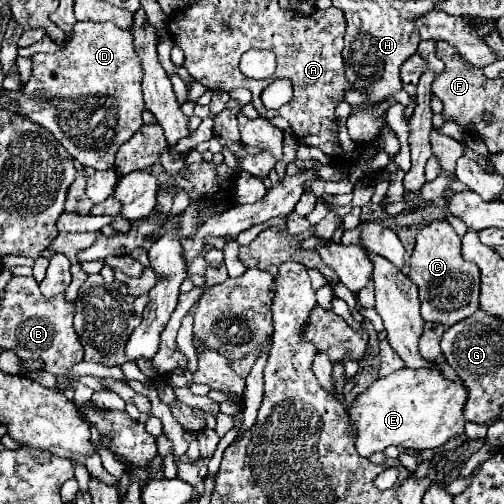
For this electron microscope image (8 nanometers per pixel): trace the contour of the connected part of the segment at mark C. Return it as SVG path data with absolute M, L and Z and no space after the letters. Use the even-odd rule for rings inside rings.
M445 219L431 221L417 233L407 277L419 289L421 315L425 321L451 327L479 309L479 267L463 259L461 237Z

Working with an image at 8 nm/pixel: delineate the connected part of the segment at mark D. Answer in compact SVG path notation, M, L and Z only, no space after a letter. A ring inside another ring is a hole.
M75 23L71 41L51 53L39 53L31 57L33 61L33 75L27 85L21 87L19 97L19 115L29 117L37 125L45 127L53 133L53 137L81 163L89 165L97 171L111 169L115 163L117 149L143 127L141 113L145 109L143 103L143 67L139 65L139 55L133 47L133 37L129 31L119 29L111 23Z

